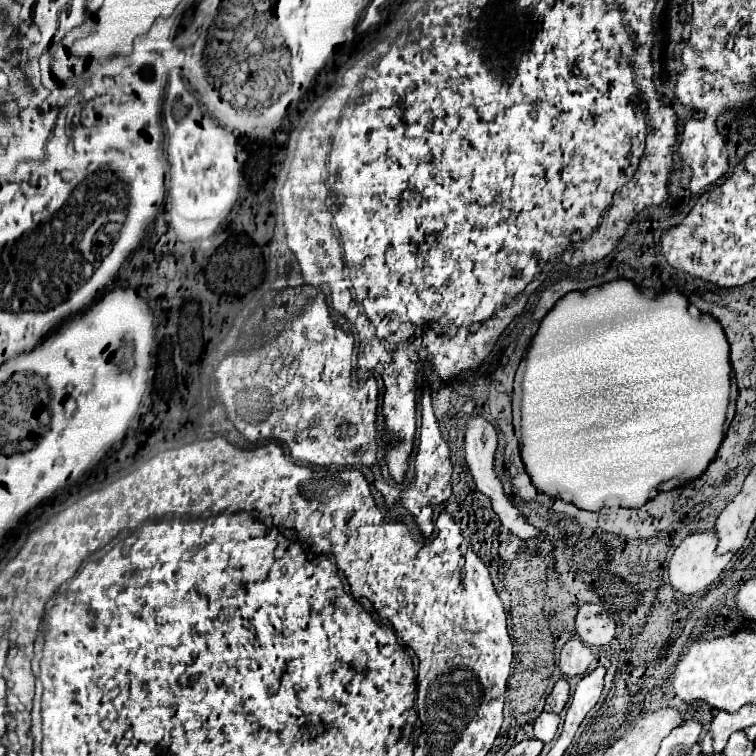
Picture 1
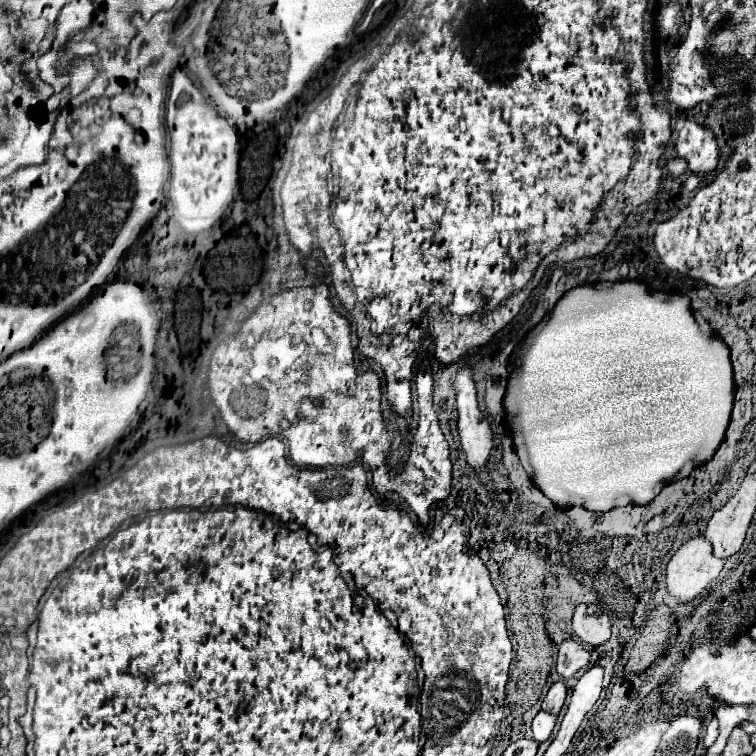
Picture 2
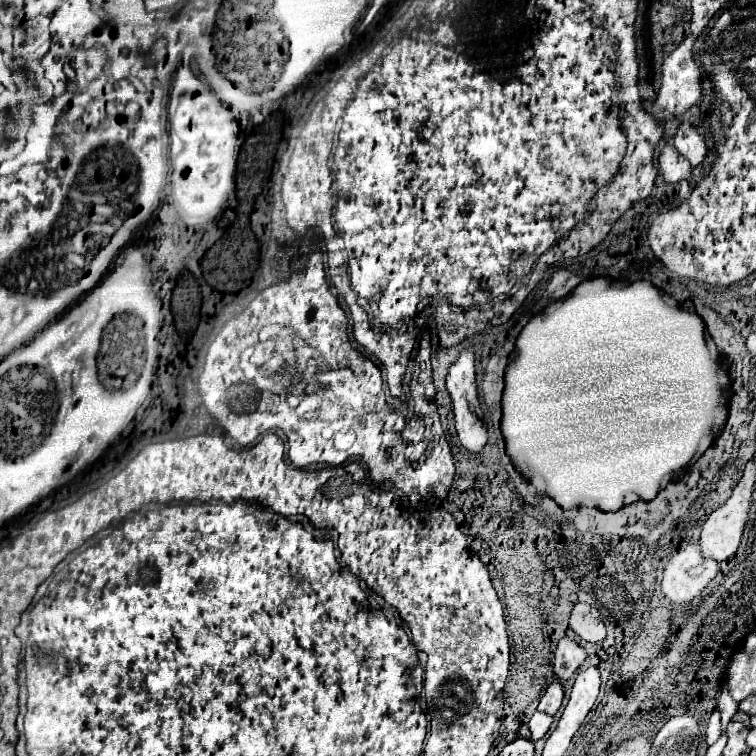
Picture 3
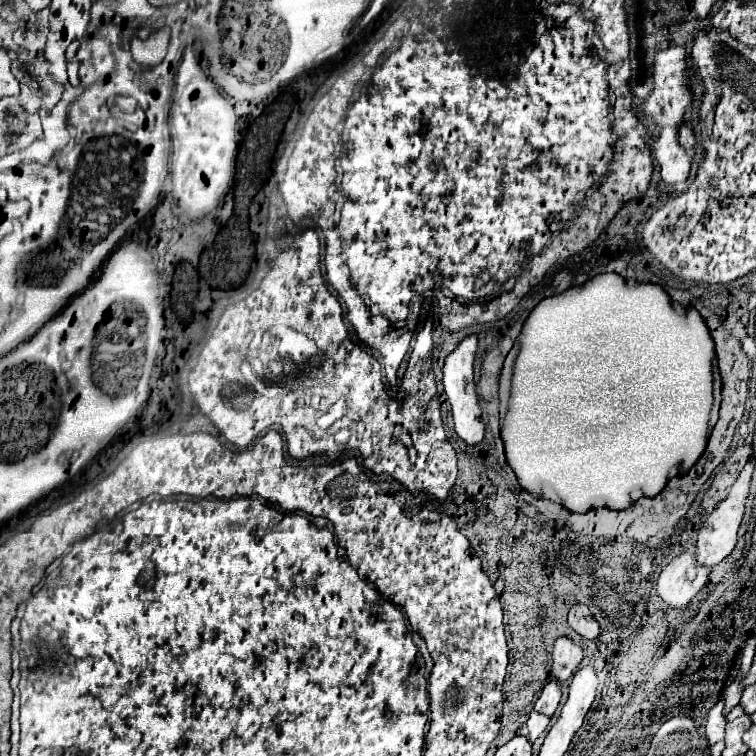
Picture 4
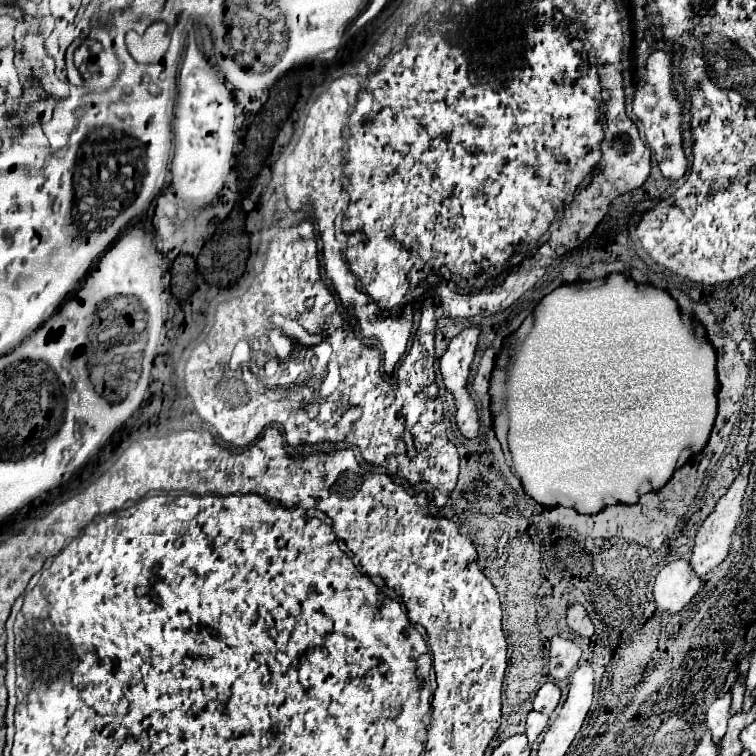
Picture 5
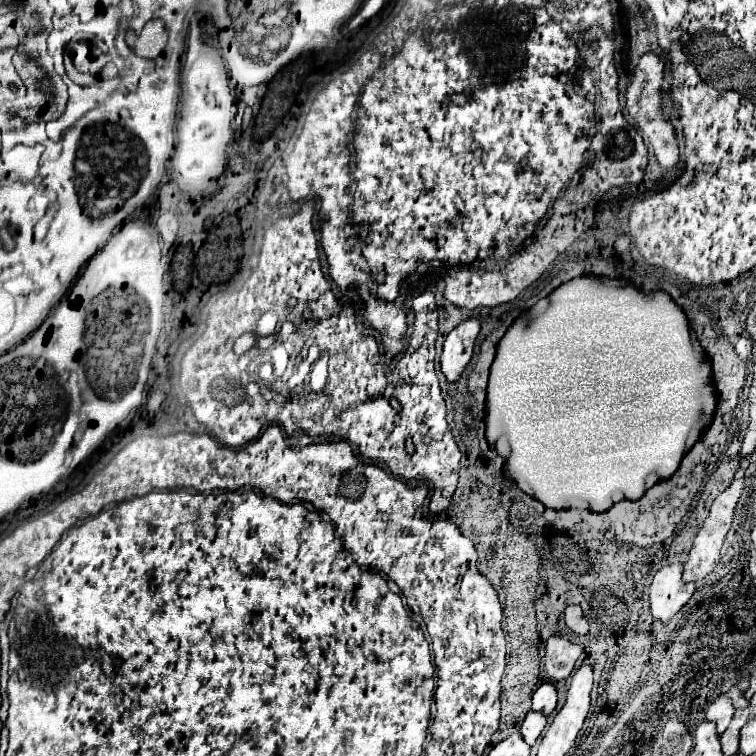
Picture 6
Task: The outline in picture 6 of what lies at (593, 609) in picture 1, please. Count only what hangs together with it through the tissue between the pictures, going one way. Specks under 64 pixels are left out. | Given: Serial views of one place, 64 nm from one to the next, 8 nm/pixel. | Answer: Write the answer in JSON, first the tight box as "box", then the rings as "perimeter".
{"box":[564,606,588,634],"perimeter":[[[568,606],[568,608],[564,610],[564,620],[566,620],[566,626],[568,626],[574,634],[586,634],[586,632],[588,632],[588,622],[586,622],[580,606]]]}

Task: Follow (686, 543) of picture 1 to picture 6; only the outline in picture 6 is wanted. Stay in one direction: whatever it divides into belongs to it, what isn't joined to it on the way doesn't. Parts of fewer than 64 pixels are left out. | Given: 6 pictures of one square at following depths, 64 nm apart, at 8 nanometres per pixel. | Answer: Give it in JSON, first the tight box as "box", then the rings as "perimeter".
{"box":[650,564,696,624],"perimeter":[[[682,564],[664,566],[654,574],[650,586],[650,614],[654,622],[666,624],[690,600],[696,584],[682,582]]]}

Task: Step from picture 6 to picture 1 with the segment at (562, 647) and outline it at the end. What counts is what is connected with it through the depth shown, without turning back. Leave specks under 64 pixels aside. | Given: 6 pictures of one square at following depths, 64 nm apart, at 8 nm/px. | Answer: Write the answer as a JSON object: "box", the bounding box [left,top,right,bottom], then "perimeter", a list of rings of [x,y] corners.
{"box":[560,638,594,678],"perimeter":[[[570,638],[562,652],[560,652],[560,672],[564,678],[572,678],[572,676],[578,676],[578,674],[584,674],[592,662],[594,654],[590,652],[590,648],[580,642],[578,638]]]}

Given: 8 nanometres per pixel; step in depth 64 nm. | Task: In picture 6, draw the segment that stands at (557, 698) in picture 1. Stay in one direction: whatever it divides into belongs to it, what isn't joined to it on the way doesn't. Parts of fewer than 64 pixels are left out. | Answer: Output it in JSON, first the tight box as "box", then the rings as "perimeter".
{"box":[532,682,556,716],"perimeter":[[[546,682],[532,694],[532,710],[548,716],[554,712],[554,708],[556,708],[556,688]]]}

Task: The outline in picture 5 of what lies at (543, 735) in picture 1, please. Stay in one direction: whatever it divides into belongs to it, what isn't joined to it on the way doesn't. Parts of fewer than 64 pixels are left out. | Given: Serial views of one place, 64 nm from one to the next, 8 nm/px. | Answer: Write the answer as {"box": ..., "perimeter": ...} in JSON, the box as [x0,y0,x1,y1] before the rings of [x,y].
{"box":[526,710,548,744],"perimeter":[[[534,710],[528,714],[528,718],[526,718],[526,738],[528,738],[530,744],[538,738],[538,734],[544,730],[546,724],[548,724],[548,716],[534,712]]]}

